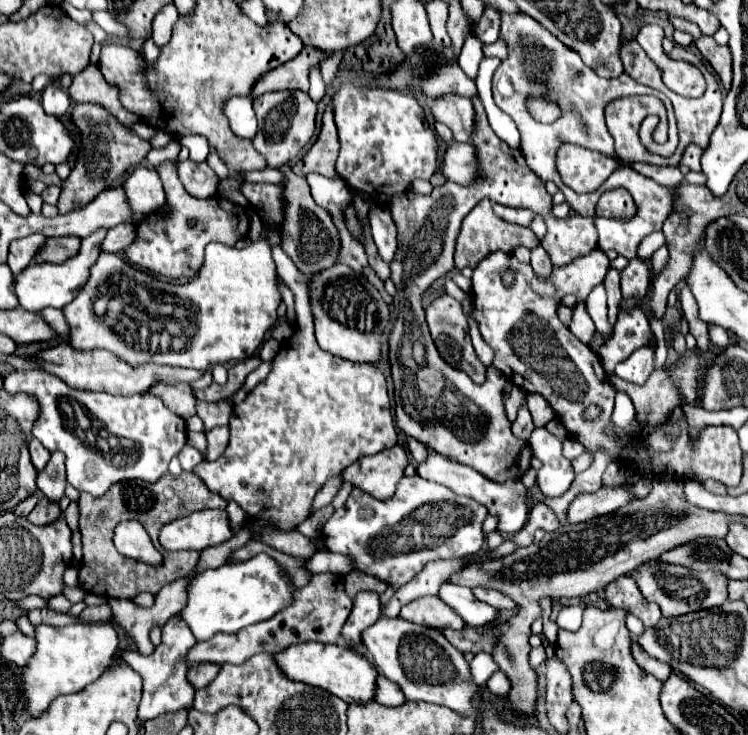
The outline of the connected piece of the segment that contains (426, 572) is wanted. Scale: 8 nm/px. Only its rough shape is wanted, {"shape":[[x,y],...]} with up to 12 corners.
{"shape":[[467,560],[429,562],[397,590],[385,608],[389,618],[439,586]]}

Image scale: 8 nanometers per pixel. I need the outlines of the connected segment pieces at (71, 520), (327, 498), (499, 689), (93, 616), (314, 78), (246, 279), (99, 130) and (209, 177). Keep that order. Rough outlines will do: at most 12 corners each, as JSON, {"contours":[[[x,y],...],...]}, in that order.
{"contours":[[[71,502],[65,510],[65,518],[71,530],[77,530],[79,506]],[[341,476],[329,480],[329,484],[317,492],[311,512],[329,506],[337,488],[341,486]],[[499,670],[487,680],[491,694],[507,694],[509,678]],[[107,604],[85,608],[79,614],[81,622],[109,622]],[[319,68],[311,74],[309,96],[315,102],[325,96]],[[253,212],[187,284],[115,254],[63,310],[77,350],[207,372],[247,360],[281,294]],[[75,104],[81,148],[59,214],[89,204],[151,150],[97,104]],[[175,162],[191,196],[211,198],[221,178],[205,162]]]}

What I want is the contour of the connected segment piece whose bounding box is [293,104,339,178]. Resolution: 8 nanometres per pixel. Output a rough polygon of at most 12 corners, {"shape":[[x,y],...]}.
{"shape":[[327,104],[319,138],[297,164],[299,176],[335,178],[339,138]]}

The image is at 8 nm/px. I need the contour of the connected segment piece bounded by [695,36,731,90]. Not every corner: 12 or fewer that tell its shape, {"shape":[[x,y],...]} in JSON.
{"shape":[[701,36],[695,46],[731,88],[731,52],[713,36]]}

